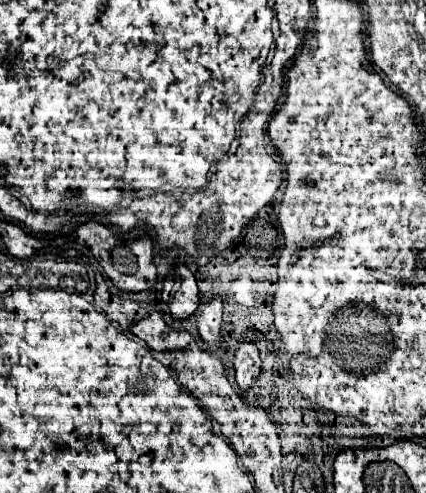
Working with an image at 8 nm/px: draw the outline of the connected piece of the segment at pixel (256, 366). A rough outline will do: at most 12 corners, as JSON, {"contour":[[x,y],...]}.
{"contour":[[240,340],[234,372],[240,390],[260,374],[258,348]]}

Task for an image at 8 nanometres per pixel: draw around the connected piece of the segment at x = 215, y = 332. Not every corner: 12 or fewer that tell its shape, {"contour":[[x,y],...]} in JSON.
{"contour":[[222,298],[200,302],[194,312],[198,332],[208,344],[220,344]]}

